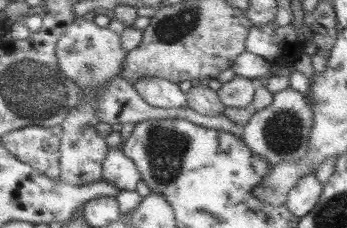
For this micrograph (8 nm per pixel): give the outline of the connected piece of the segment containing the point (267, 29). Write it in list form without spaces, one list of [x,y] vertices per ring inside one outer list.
[[[269,21],[251,26],[244,40],[244,49],[263,57],[269,64],[272,76],[279,67],[294,64],[304,47],[304,41],[296,38],[292,24],[280,27]]]

